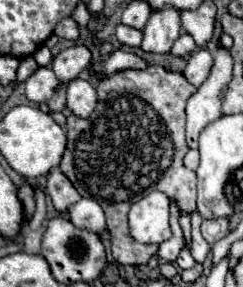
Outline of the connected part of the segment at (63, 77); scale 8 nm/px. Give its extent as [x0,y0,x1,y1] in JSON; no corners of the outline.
[52,45,92,81]

